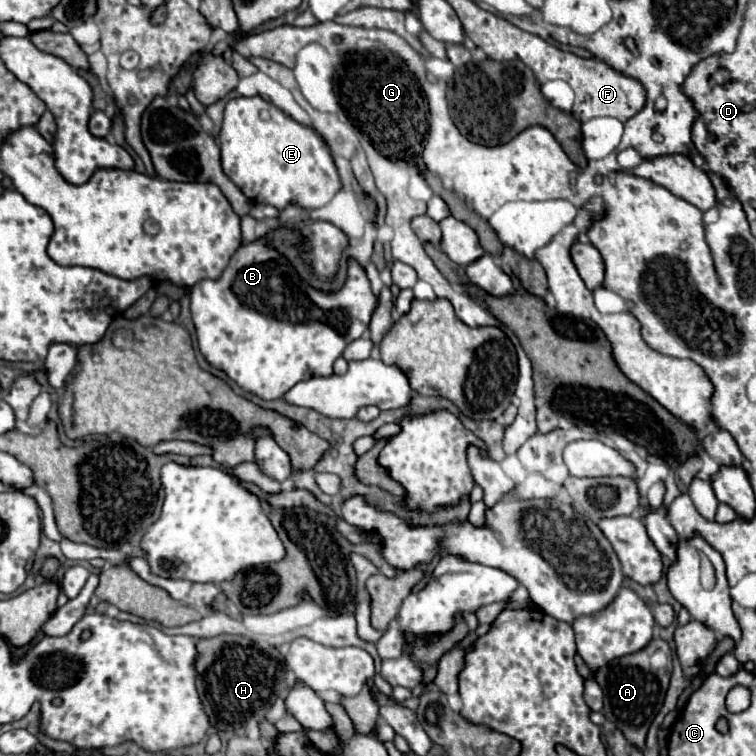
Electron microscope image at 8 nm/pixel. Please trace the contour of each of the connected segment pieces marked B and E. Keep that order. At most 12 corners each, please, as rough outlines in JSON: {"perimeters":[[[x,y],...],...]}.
{"perimeters":[[[267,237],[189,297],[199,351],[279,399],[331,375],[377,297],[347,261],[333,293]],[[263,97],[231,99],[225,175],[311,211],[341,187],[325,139]]]}

